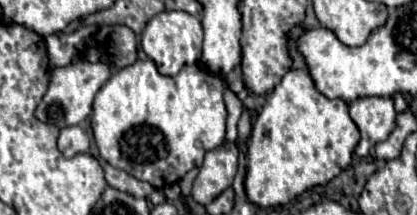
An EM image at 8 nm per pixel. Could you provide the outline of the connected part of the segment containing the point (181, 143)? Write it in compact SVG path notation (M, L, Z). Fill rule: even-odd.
M139 59L133 65L119 69L99 89L93 101L91 127L101 157L113 167L123 169L133 177L151 183L157 189L177 183L193 167L203 165L205 151L211 151L225 141L225 89L225 79L217 73L211 73L203 65L185 65L175 77L161 75L151 59Z

